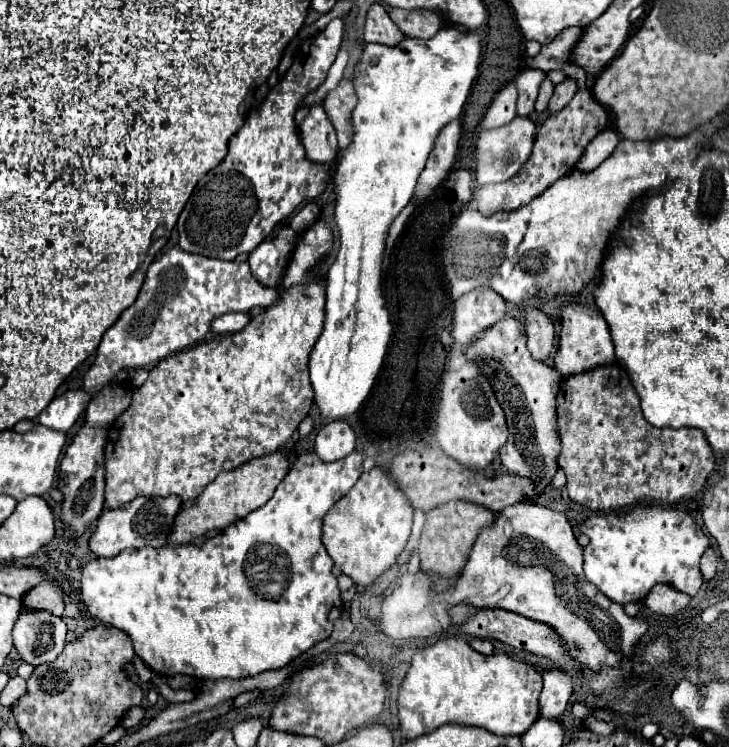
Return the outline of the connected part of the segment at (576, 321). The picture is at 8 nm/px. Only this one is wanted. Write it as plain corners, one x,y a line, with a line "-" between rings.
566,306
562,310
562,332
560,332
560,350
554,358
554,366
562,372
562,376
592,370
592,366
602,366
604,362
614,360
614,344
610,338
608,322
602,312
588,306

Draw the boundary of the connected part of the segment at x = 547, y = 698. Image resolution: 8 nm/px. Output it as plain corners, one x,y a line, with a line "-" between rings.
564,670
544,672
544,688
540,694
540,716
558,720
572,694
572,676

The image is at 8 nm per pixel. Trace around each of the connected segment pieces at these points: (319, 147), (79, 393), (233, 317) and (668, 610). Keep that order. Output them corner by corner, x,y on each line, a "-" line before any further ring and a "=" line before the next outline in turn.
314,104
300,124
300,140
306,148
306,158
316,164
330,164
338,154
338,140
322,104
=
68,390
62,396
56,396
38,416
38,422
52,428
68,432
76,420
82,416
90,402
90,396
84,390
=
244,312
228,313
214,320
212,332
214,334
234,333
242,330
244,324
248,324
250,316
=
660,584
660,586
654,586
650,590
650,594
646,596
646,606
652,610
652,612
658,612
658,614
676,614
678,610
686,608
688,602
690,602
690,596
676,590
674,586
670,584

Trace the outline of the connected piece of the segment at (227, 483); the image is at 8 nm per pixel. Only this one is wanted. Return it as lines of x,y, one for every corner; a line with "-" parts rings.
276,452
270,454
268,458
256,458
252,462
246,462
244,466
228,474
220,474
210,486
204,488
200,498
192,502
182,502
180,512
174,518
172,532
168,534
168,544
190,544
190,540
202,538
212,530
226,528
236,520
244,518
246,514
254,512
272,498
276,486
286,476
286,472
288,472
288,460
282,452

